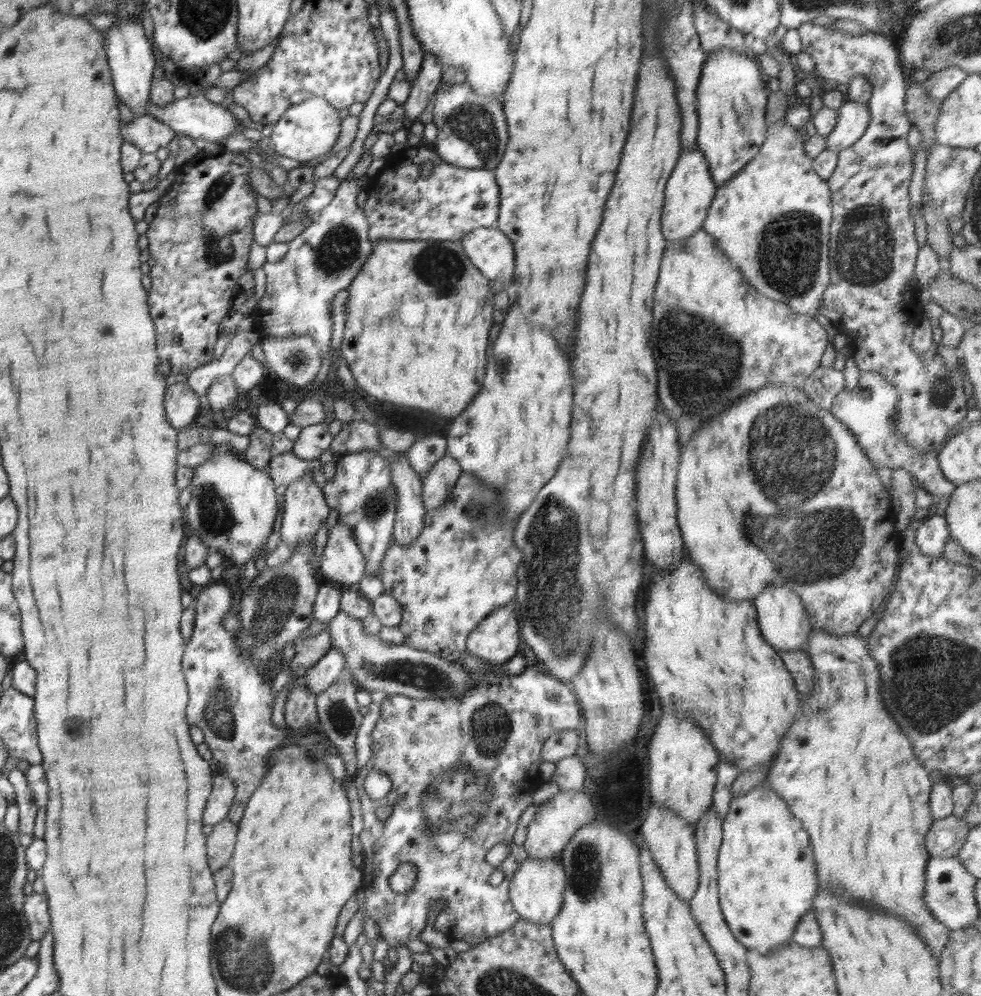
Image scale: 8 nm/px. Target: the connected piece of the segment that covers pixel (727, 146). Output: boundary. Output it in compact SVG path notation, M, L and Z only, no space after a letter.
M721 48L707 56L702 67L702 75L696 87L696 114L698 114L698 149L704 152L704 157L710 165L710 177L716 188L732 179L740 169L746 167L750 160L758 154L767 135L766 106L771 91L766 86L767 80L761 71L758 60L750 53L741 54L727 48Z

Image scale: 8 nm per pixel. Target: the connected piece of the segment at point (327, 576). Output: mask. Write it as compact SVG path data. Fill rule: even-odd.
M336 523L329 529L319 572L324 581L342 587L357 587L366 572L366 557L362 555L352 527Z

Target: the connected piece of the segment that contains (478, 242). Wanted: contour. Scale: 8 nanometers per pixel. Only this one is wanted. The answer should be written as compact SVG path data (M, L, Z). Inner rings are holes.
M496 226L478 227L461 242L470 262L490 284L490 292L511 290L515 270L513 242Z

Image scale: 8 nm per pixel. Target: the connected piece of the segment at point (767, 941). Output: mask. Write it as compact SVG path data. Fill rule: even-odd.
M768 783L756 785L750 791L746 791L744 795L734 797L730 801L728 813L726 813L726 818L723 820L723 842L720 845L717 858L717 888L724 921L729 926L737 942L740 942L747 949L758 950L763 955L769 954L769 951L774 948L789 945L792 942L792 933L794 933L794 929L796 929L801 917L806 915L806 912L812 911L813 899L818 888L817 882L816 865L808 831L802 827L799 820L792 816L788 803L782 800L782 797L778 796L778 793Z

